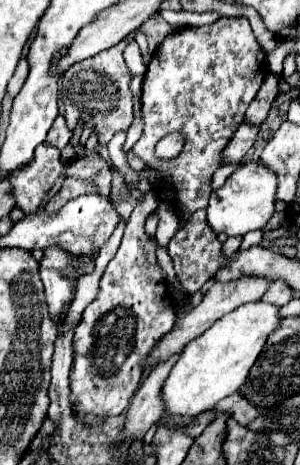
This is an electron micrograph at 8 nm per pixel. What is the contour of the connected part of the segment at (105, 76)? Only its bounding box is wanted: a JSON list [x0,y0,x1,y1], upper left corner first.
[62,34,134,144]

